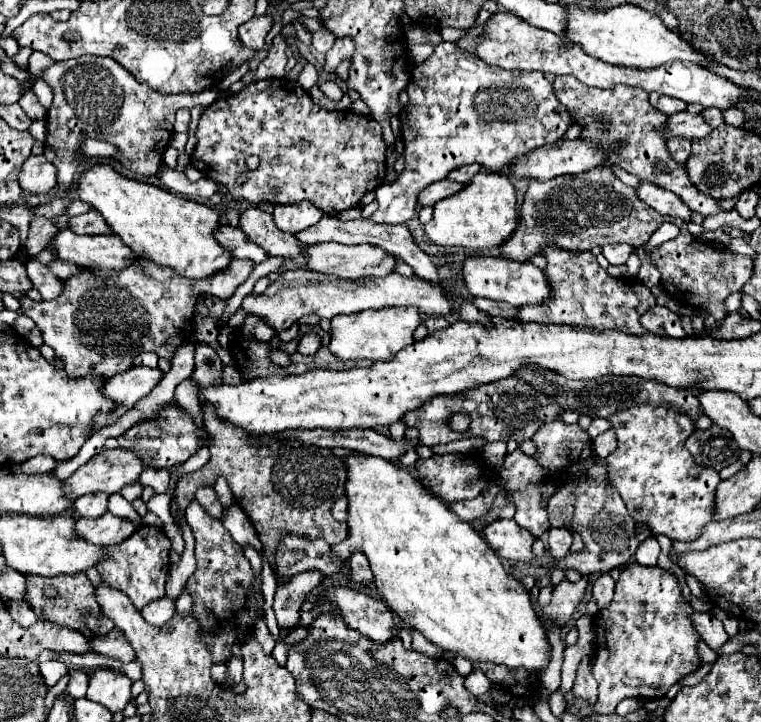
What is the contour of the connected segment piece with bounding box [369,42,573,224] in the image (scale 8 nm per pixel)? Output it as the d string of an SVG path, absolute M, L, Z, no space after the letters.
M441 42L439 46L435 46L433 54L423 62L423 64L417 64L413 68L413 74L411 74L411 86L407 86L407 94L409 94L409 104L401 110L399 114L399 120L401 120L401 138L403 138L403 144L405 144L405 170L397 176L395 182L391 184L381 184L379 186L379 208L377 212L371 214L371 222L375 224L403 224L407 222L413 214L415 214L415 208L417 208L417 194L419 190L423 190L425 186L429 186L431 182L437 182L437 180L443 180L447 176L447 172L455 170L457 166L465 166L465 164L481 164L485 170L489 172L501 172L505 166L511 166L513 160L525 156L527 152L533 152L535 148L541 148L541 146L547 146L547 144L555 144L559 142L567 128L573 124L573 118L569 114L569 110L557 100L555 92L553 92L553 86L551 82L545 80L543 72L539 70L533 70L533 72L511 72L511 70L499 70L499 66L489 66L487 62L483 62L479 56L475 54L469 54L465 50L461 50L455 42Z

